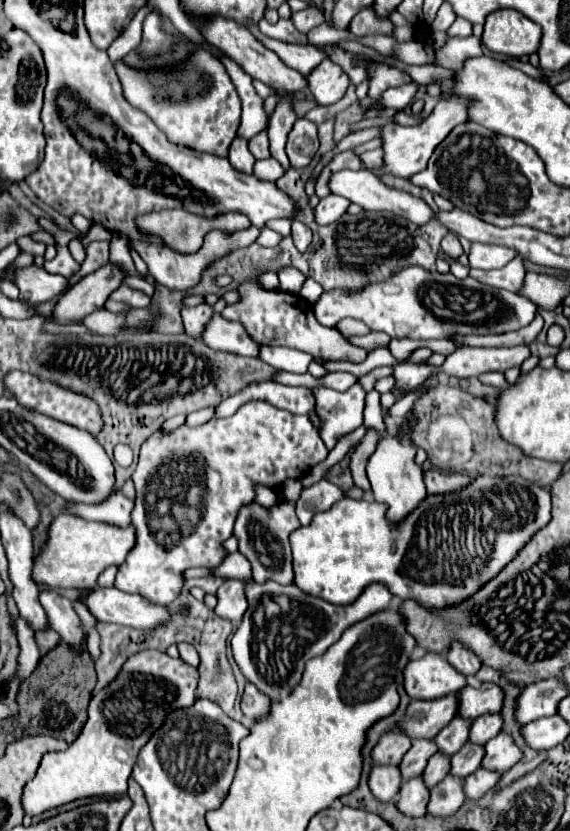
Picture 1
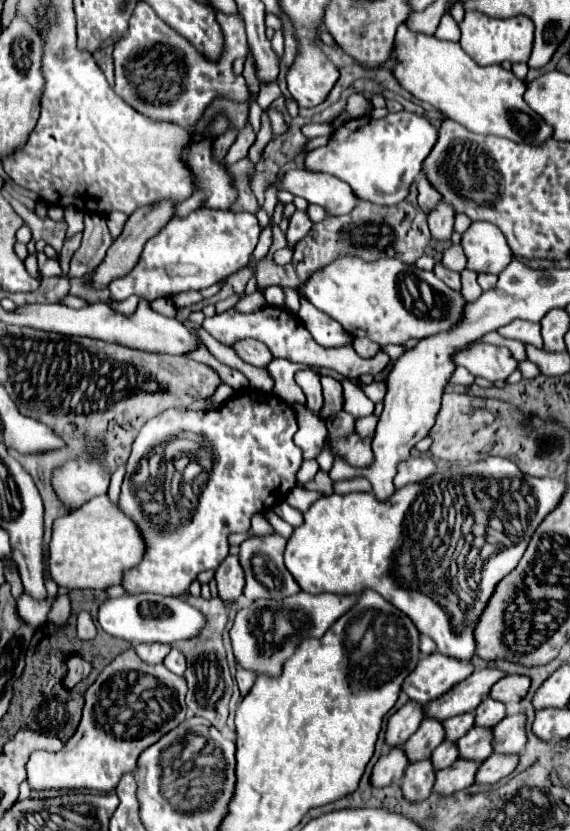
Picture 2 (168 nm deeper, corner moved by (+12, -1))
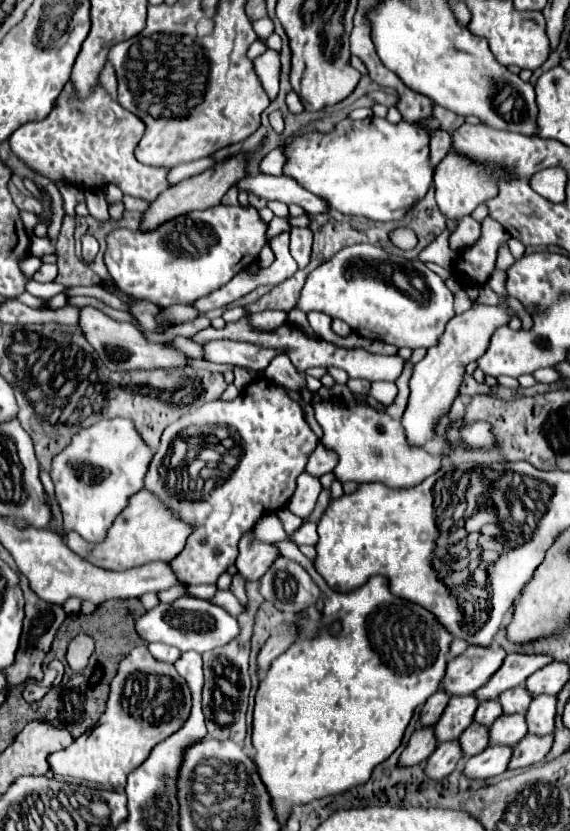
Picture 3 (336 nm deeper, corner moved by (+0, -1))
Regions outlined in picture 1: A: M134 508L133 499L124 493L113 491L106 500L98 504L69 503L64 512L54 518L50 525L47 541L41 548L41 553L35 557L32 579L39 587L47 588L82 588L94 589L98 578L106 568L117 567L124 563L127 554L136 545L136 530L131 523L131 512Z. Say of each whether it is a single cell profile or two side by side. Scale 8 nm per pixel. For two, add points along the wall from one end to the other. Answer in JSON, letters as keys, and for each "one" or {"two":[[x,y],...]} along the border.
{"A":{"two":[[64,512],[80,515],[85,519],[104,521],[121,526],[130,524]]}}

